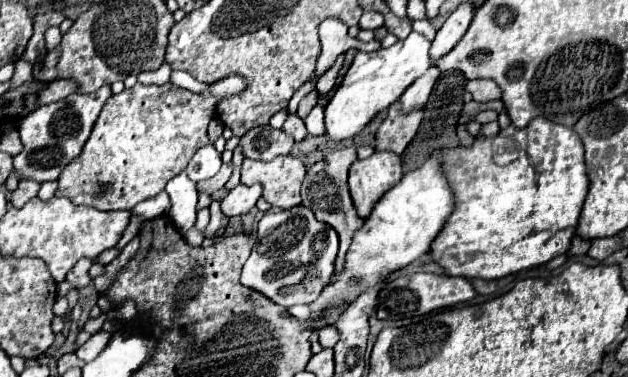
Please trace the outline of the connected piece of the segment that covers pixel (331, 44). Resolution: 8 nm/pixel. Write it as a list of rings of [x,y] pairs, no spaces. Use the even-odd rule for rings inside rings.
[[[329,17],[319,25],[319,39],[321,39],[321,55],[317,61],[315,75],[323,75],[333,65],[337,55],[345,53],[347,49],[369,51],[367,43],[347,37],[347,25],[343,21],[337,21],[337,17]]]

